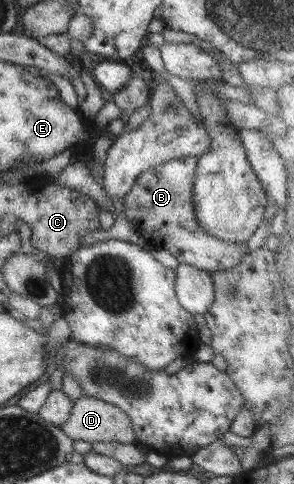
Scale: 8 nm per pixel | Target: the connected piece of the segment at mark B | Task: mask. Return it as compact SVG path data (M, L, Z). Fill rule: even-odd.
M180 156L155 167L146 169L136 177L126 195L122 196L122 211L125 219L138 232L147 233L149 249L164 249L179 263L212 272L234 267L249 252L246 243L224 242L206 234L194 216L192 206L192 182L195 179L196 156Z

